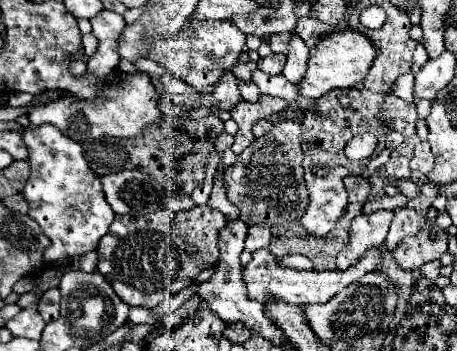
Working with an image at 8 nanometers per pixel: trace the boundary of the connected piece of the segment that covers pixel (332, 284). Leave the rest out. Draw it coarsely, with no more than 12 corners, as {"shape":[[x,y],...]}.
{"shape":[[269,250],[243,268],[249,298],[327,302],[381,262],[369,250],[347,270],[285,268]]}

